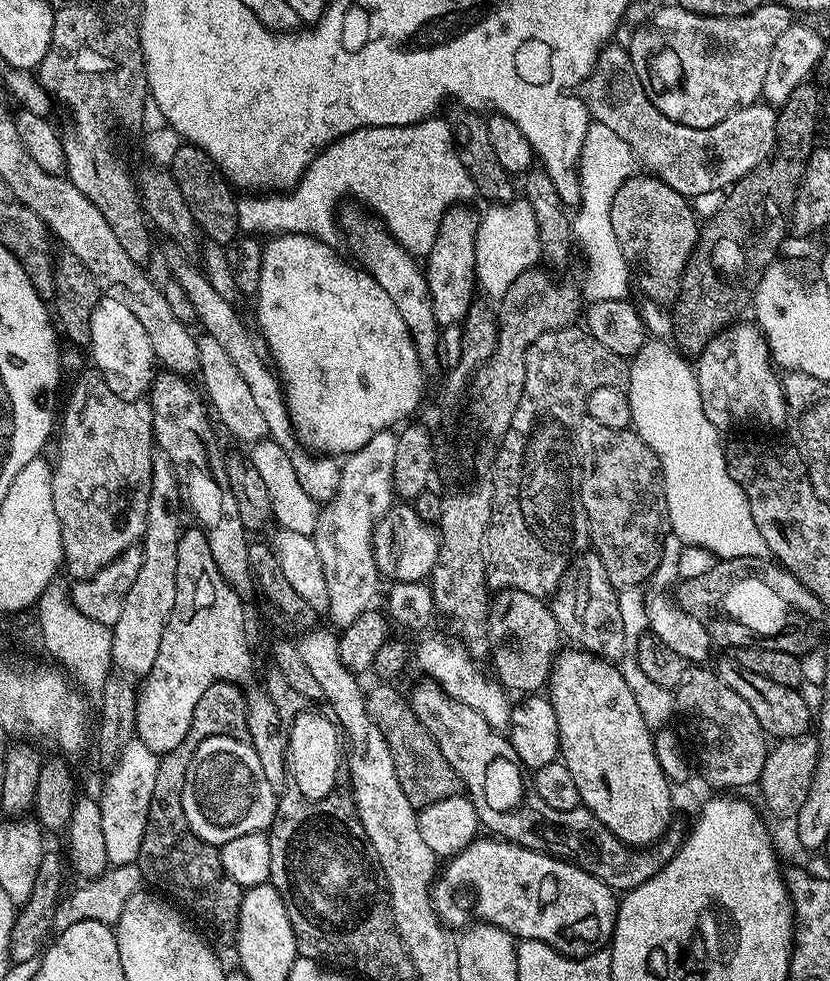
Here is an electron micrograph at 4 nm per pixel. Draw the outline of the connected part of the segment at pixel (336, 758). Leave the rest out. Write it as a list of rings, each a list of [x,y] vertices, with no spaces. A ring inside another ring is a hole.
[[[300,712],[288,726],[288,778],[295,786],[293,789],[306,800],[321,800],[338,783],[336,776],[338,766],[342,764],[342,738],[335,721],[325,716],[316,712]]]

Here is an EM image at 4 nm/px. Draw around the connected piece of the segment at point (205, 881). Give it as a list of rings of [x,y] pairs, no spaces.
[[[211,684],[206,694],[198,698],[198,706],[194,706],[194,718],[190,718],[186,738],[182,738],[174,750],[160,756],[158,774],[154,778],[154,794],[150,798],[150,812],[146,818],[146,834],[142,834],[142,846],[135,862],[140,868],[141,877],[147,883],[149,880],[153,889],[161,888],[156,890],[169,892],[164,894],[171,897],[185,913],[193,912],[214,935],[228,937],[236,932],[242,889],[222,870],[217,845],[199,840],[190,830],[186,814],[179,807],[186,770],[194,750],[198,750],[206,738],[236,736],[239,740],[249,739],[248,701],[240,690],[240,684]]]

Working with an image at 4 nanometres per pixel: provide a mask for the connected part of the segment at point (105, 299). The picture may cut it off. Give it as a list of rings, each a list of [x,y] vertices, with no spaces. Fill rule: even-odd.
[[[103,295],[94,308],[91,318],[90,353],[95,369],[100,373],[114,394],[127,401],[143,399],[156,377],[156,359],[153,347],[142,322],[138,321],[120,299]]]

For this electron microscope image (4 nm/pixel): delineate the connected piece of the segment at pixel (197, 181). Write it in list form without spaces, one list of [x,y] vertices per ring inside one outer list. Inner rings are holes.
[[[181,143],[176,153],[172,155],[170,175],[174,178],[174,182],[178,182],[178,190],[182,190],[182,198],[186,198],[186,206],[190,206],[194,222],[207,239],[225,246],[237,239],[240,232],[236,209],[238,196],[233,185],[229,184],[220,173],[220,167],[210,158],[210,154],[206,154],[193,144]]]

